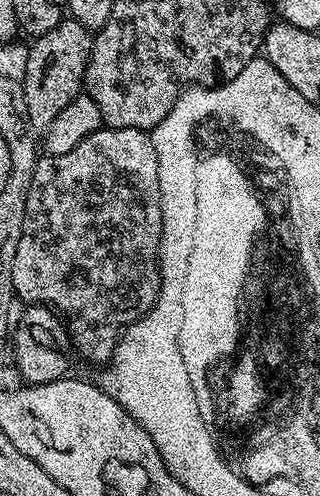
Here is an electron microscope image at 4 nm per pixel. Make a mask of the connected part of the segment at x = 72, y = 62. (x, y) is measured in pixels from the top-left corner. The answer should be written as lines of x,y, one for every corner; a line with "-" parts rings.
63,19
47,35
36,38
28,46
29,58
25,64
25,115
29,118
29,128
33,131
44,131
51,127
55,115
71,103
71,99
82,96
85,83
85,68
93,50
94,34
91,30
72,19

